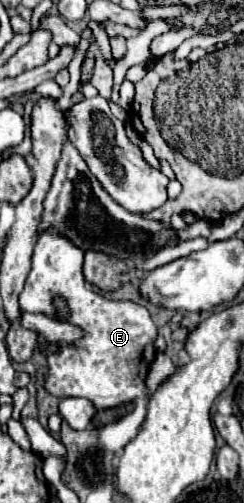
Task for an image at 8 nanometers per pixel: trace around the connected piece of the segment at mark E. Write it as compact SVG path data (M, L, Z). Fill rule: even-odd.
M55 230L41 234L35 244L35 274L27 278L25 290L19 294L19 306L25 312L75 324L85 332L85 336L75 342L57 342L59 352L49 350L49 342L37 334L37 344L47 358L43 386L49 394L57 398L87 398L97 410L149 396L145 378L155 358L157 328L147 308L135 302L113 302L87 288L83 278L83 252ZM55 298L67 302L69 316L57 314L53 306Z

